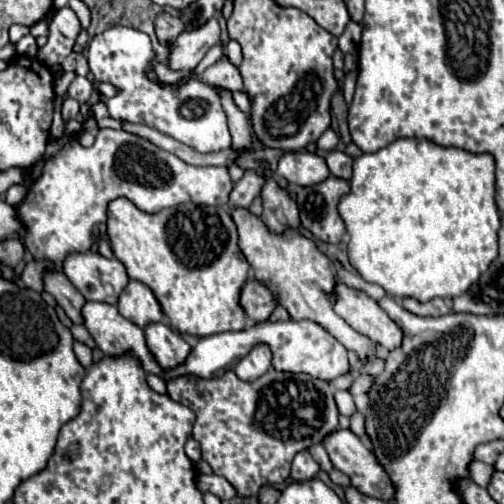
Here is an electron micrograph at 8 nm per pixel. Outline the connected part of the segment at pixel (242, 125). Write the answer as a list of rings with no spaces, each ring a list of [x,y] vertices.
[[[228,90],[220,92],[220,98],[222,98],[222,106],[226,110],[226,116],[228,116],[228,126],[230,126],[230,134],[232,134],[232,148],[236,148],[236,150],[250,148],[252,134],[250,134],[250,124],[248,124],[246,114],[242,114],[236,108],[232,94]]]

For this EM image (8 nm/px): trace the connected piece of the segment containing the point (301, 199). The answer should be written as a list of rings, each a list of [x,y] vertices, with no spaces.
[[[326,178],[316,186],[294,186],[298,194],[298,210],[300,222],[306,230],[310,230],[316,238],[324,242],[338,244],[346,232],[342,218],[338,216],[338,202],[344,194],[350,192],[350,182],[342,178]]]

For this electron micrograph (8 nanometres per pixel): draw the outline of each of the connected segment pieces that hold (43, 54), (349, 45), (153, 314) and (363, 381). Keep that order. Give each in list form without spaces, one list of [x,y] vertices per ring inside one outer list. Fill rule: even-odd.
[[[66,6],[54,12],[52,22],[50,22],[50,34],[48,34],[48,42],[44,48],[38,50],[38,60],[50,68],[54,64],[62,64],[64,58],[72,52],[74,40],[80,32],[80,22],[76,18],[76,14]]]
[[[350,22],[344,30],[344,34],[340,36],[340,50],[344,54],[358,54],[358,44],[362,38],[362,28],[356,22]]]
[[[130,280],[130,284],[124,288],[118,300],[118,312],[128,318],[130,322],[138,324],[140,328],[146,328],[156,322],[164,322],[164,312],[146,284],[138,280]]]
[[[358,376],[358,378],[352,382],[352,386],[348,388],[348,392],[350,392],[352,396],[356,396],[356,394],[366,394],[366,392],[370,390],[370,386],[372,386],[372,380],[370,380],[368,376]]]

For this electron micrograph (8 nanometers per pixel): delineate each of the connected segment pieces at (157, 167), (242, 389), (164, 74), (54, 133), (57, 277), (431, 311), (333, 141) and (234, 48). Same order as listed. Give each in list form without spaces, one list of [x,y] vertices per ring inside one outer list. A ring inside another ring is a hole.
[[[104,128],[104,130],[98,130],[96,142],[90,148],[84,148],[78,142],[72,142],[72,144],[66,144],[54,158],[50,158],[42,170],[42,176],[28,190],[24,202],[16,208],[16,212],[26,226],[24,244],[32,252],[32,256],[52,260],[54,264],[62,264],[62,260],[66,260],[70,252],[88,252],[92,248],[92,228],[106,222],[106,206],[110,200],[118,196],[126,196],[140,210],[152,214],[162,208],[176,206],[180,202],[222,206],[230,196],[230,188],[234,188],[234,182],[230,180],[226,168],[190,166],[182,162],[178,156],[150,144],[150,140],[146,138],[134,136],[132,132],[126,132],[126,130]]]
[[[270,368],[264,376],[260,376],[258,380],[254,382],[242,382],[232,370],[226,372],[224,376],[220,376],[218,380],[198,380],[198,376],[176,376],[174,380],[166,380],[166,390],[168,390],[168,396],[184,406],[188,406],[190,410],[194,410],[196,414],[196,422],[194,422],[194,430],[192,430],[192,438],[200,442],[200,448],[202,448],[202,460],[206,460],[212,468],[214,474],[218,476],[224,476],[240,496],[256,496],[260,492],[262,486],[266,484],[284,484],[288,478],[290,478],[290,464],[292,464],[292,458],[296,456],[296,452],[300,450],[306,450],[310,444],[316,444],[316,442],[322,442],[322,438],[330,432],[334,432],[338,428],[338,408],[336,408],[336,402],[334,402],[334,394],[332,394],[332,388],[326,380],[318,380],[318,378],[312,378],[312,376],[306,376],[306,374],[290,374],[290,372],[278,372],[274,368]]]
[[[152,61],[151,65],[154,68],[156,74],[158,74],[160,80],[170,84],[176,83],[178,80],[181,80],[182,78],[189,76],[192,71],[192,70],[186,70],[186,71],[174,72],[170,70],[165,64],[158,61]]]
[[[56,98],[53,121],[49,130],[50,135],[54,138],[59,137],[65,131],[64,121],[62,116],[60,116],[60,106],[62,106],[62,98]]]
[[[48,272],[44,276],[44,288],[56,298],[56,302],[64,308],[74,324],[82,324],[82,304],[86,304],[86,298],[70,284],[64,274]]]
[[[406,296],[406,298],[400,298],[400,304],[408,312],[412,312],[416,316],[442,316],[442,314],[452,312],[450,310],[450,304],[446,300],[442,300],[442,298],[434,298],[434,300],[428,300],[426,304],[422,304],[422,302]]]
[[[329,128],[317,141],[317,147],[319,150],[330,151],[336,148],[340,139],[336,133]]]
[[[230,40],[228,46],[226,46],[226,56],[228,56],[228,60],[230,60],[234,66],[240,66],[240,62],[242,62],[242,50],[240,50],[240,44],[234,42],[234,40]]]

